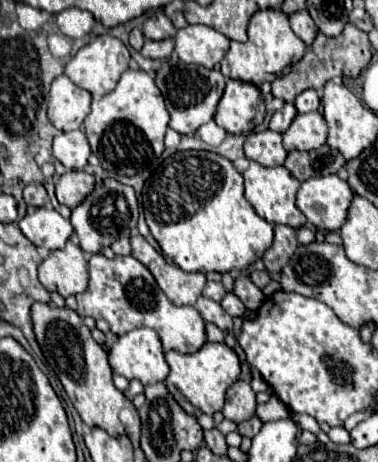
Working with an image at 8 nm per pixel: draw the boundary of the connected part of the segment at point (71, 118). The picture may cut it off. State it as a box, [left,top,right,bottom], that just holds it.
[47,74,91,132]

